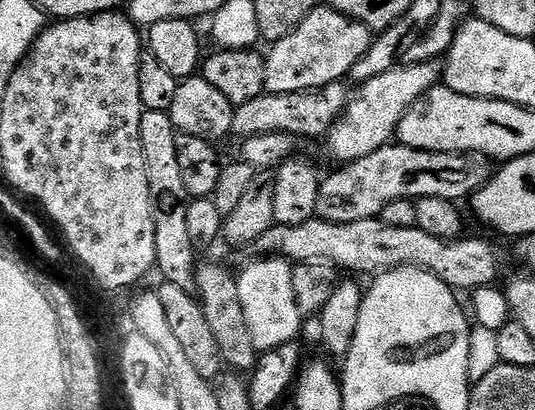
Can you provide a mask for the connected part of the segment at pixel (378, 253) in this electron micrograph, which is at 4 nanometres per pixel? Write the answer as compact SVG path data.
M313 217L301 225L273 224L255 241L252 249L260 257L279 256L295 264L325 263L341 270L343 270L342 268L349 269L352 273L372 273L371 275L389 273L391 269L412 265L416 269L425 269L426 272L434 274L454 291L461 291L460 289L475 291L495 286L496 280L500 277L499 251L480 237L467 237L454 241L443 241L434 235L426 235L426 231L418 228L390 227L384 221L374 217L350 224L332 224L329 221Z

